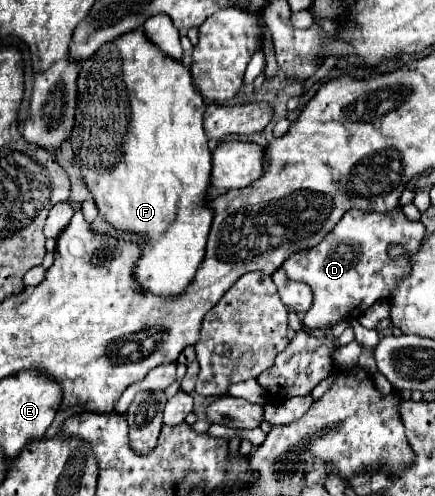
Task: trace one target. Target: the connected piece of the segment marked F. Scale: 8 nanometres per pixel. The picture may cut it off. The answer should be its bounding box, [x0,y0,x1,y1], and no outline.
[71,28,213,298]

